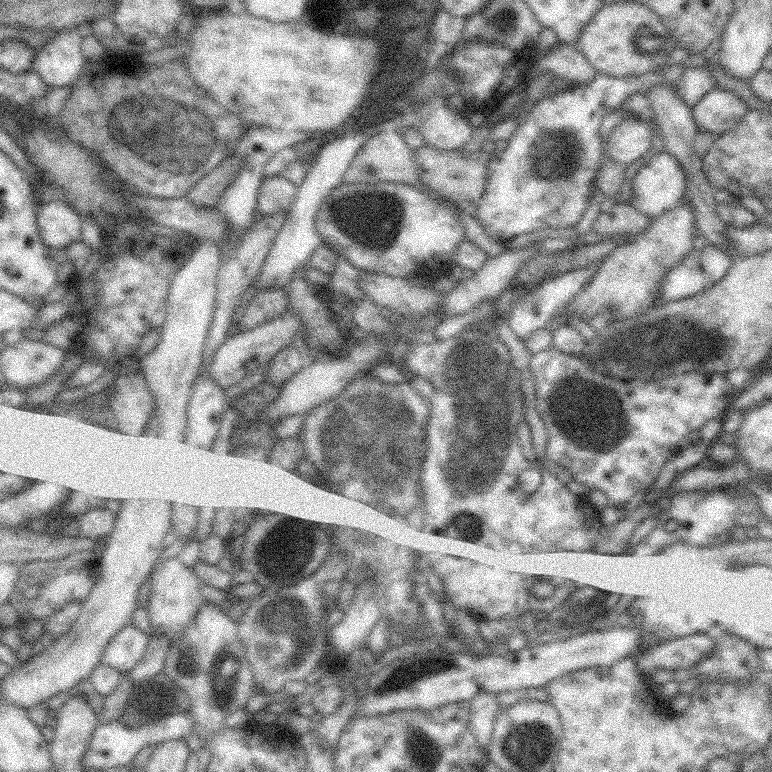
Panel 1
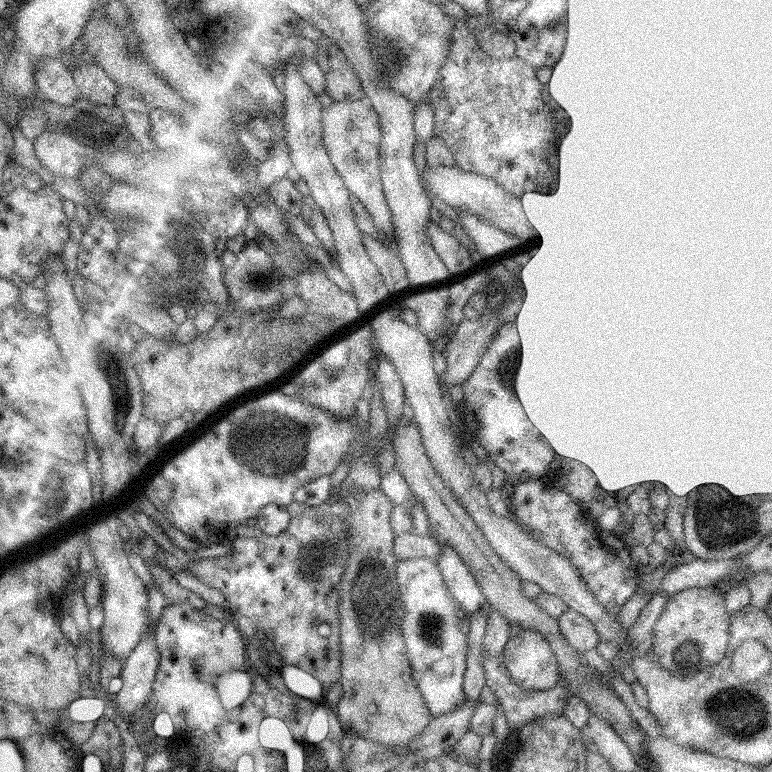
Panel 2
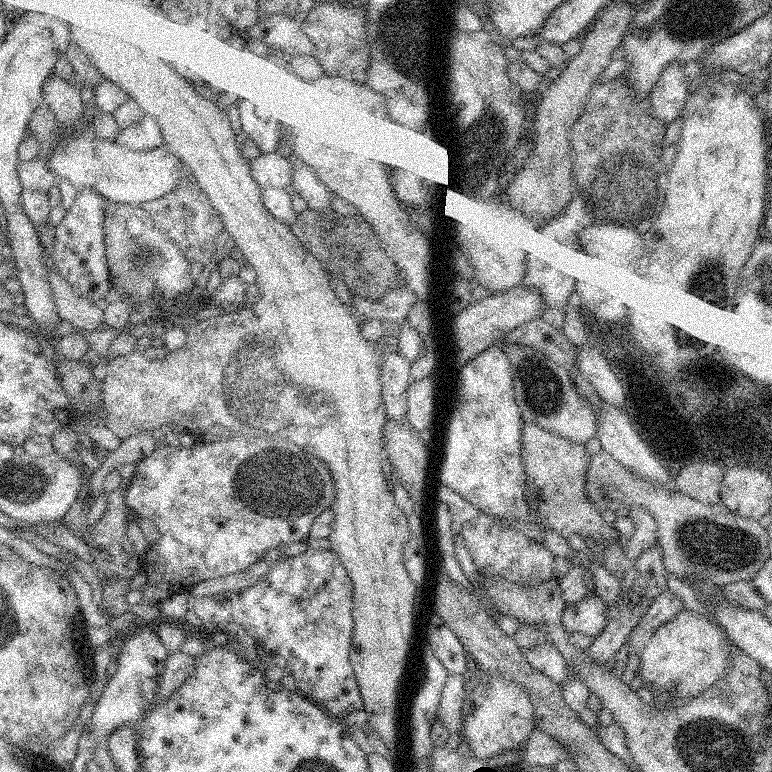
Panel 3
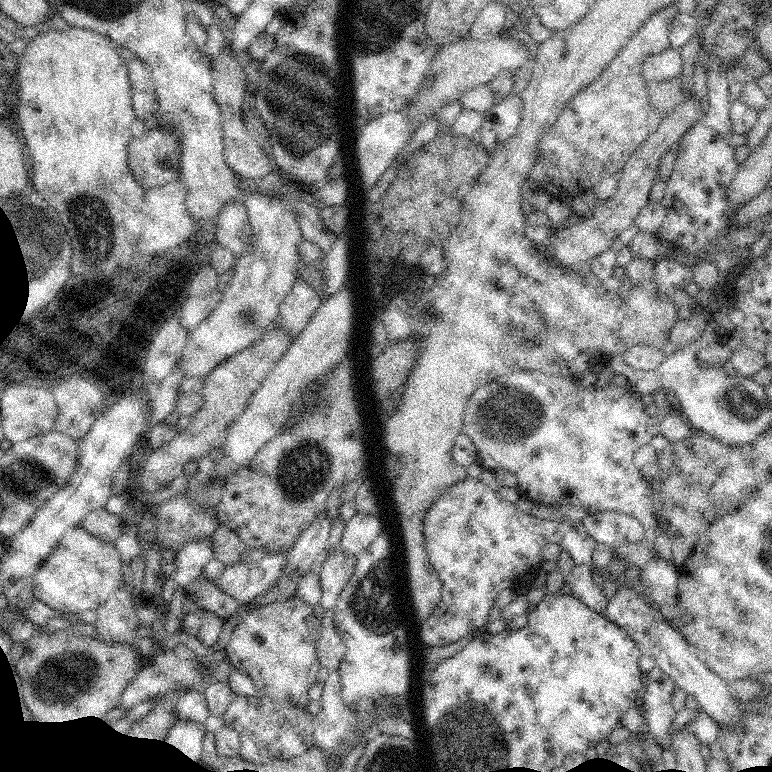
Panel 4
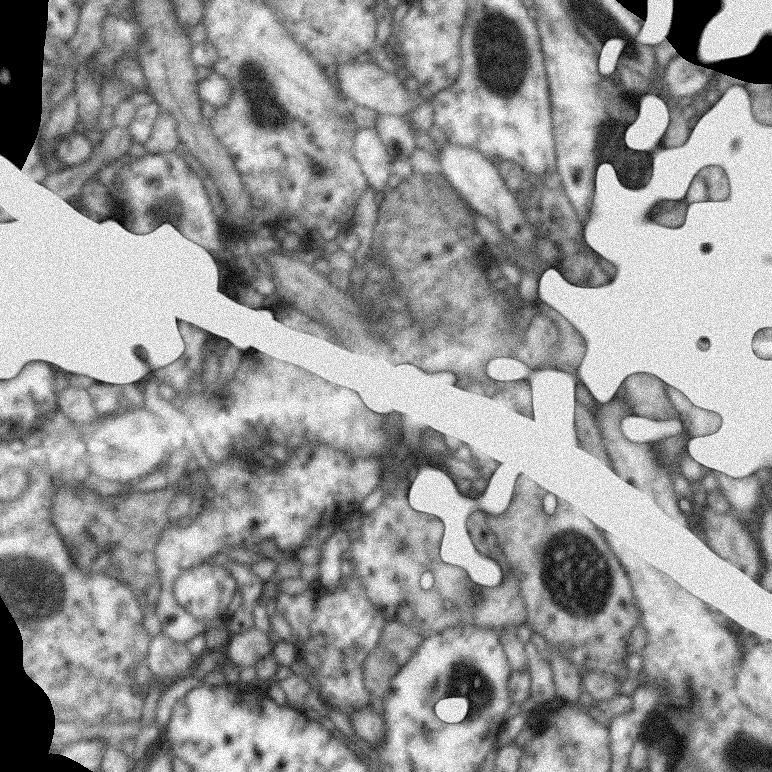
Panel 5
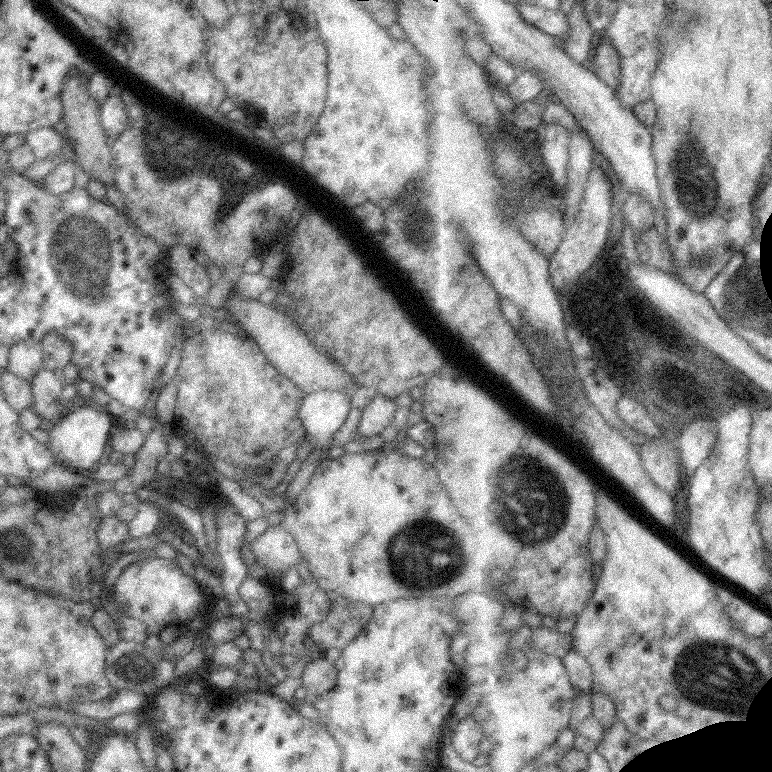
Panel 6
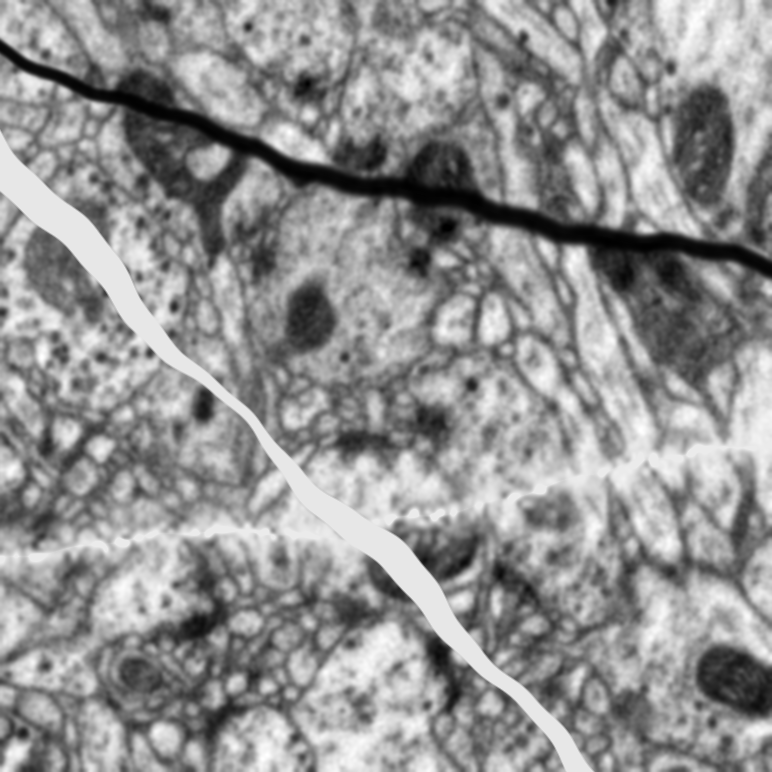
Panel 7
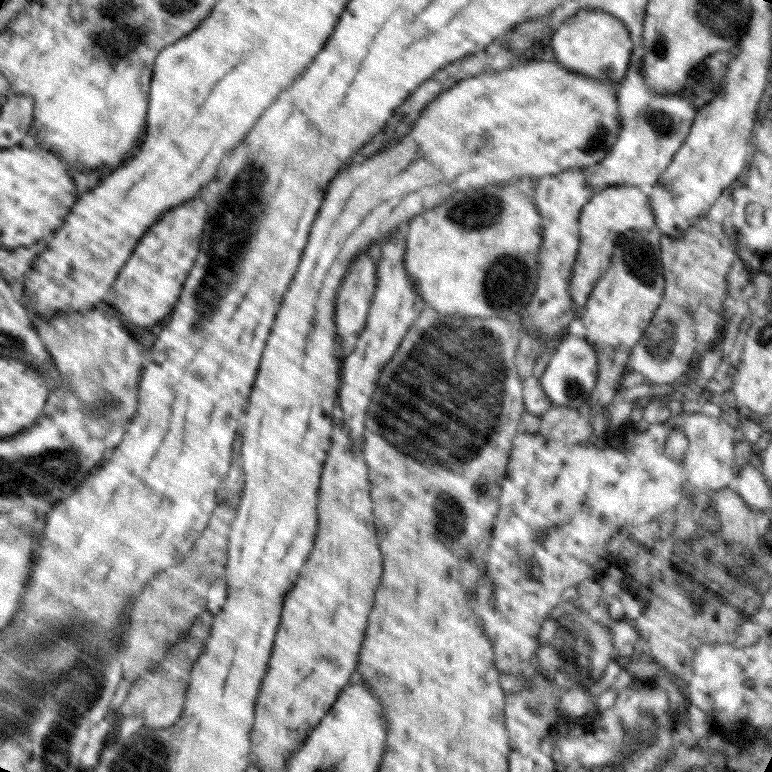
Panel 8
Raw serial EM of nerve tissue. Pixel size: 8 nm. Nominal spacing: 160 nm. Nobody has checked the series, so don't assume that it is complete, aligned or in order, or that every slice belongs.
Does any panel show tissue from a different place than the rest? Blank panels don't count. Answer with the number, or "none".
8

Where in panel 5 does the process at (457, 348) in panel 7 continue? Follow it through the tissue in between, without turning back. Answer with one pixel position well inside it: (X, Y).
(543, 343)

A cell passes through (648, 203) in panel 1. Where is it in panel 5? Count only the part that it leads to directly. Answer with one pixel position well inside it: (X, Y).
(563, 766)

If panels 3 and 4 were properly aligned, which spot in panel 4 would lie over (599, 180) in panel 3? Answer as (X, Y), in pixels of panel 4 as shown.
(192, 141)

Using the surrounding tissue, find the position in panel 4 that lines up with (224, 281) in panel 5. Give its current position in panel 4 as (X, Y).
(642, 255)

